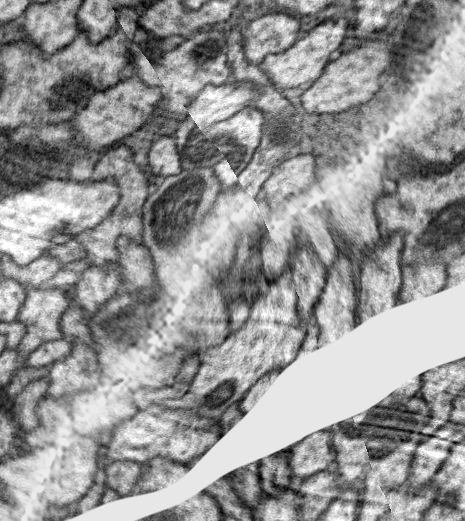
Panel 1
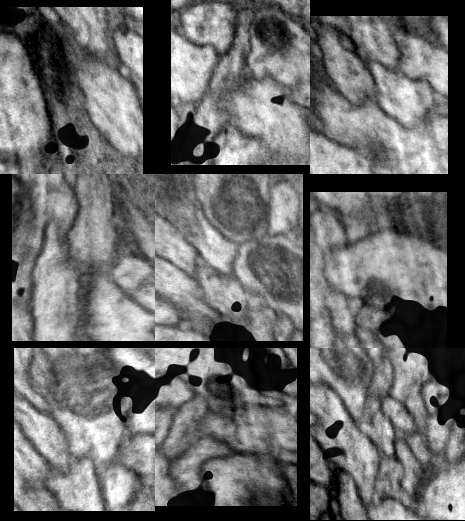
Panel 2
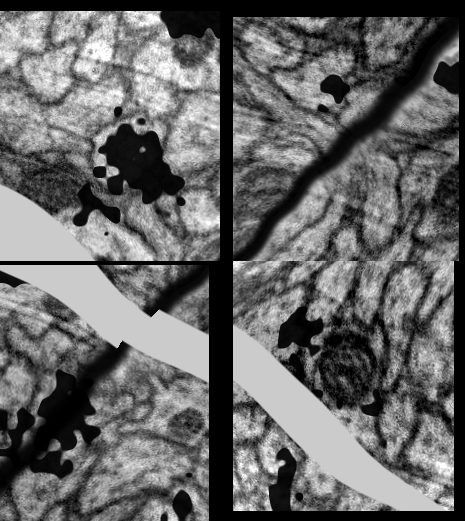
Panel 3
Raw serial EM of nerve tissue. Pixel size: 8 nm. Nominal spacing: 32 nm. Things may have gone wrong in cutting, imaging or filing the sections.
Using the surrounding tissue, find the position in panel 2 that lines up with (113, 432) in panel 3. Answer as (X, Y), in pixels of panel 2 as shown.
(289, 406)

